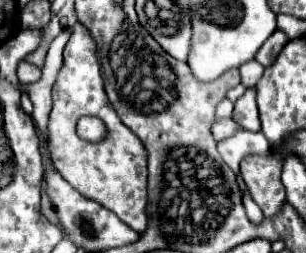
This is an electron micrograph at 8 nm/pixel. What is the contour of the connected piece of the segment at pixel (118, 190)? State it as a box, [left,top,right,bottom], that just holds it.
[48,23,148,233]

